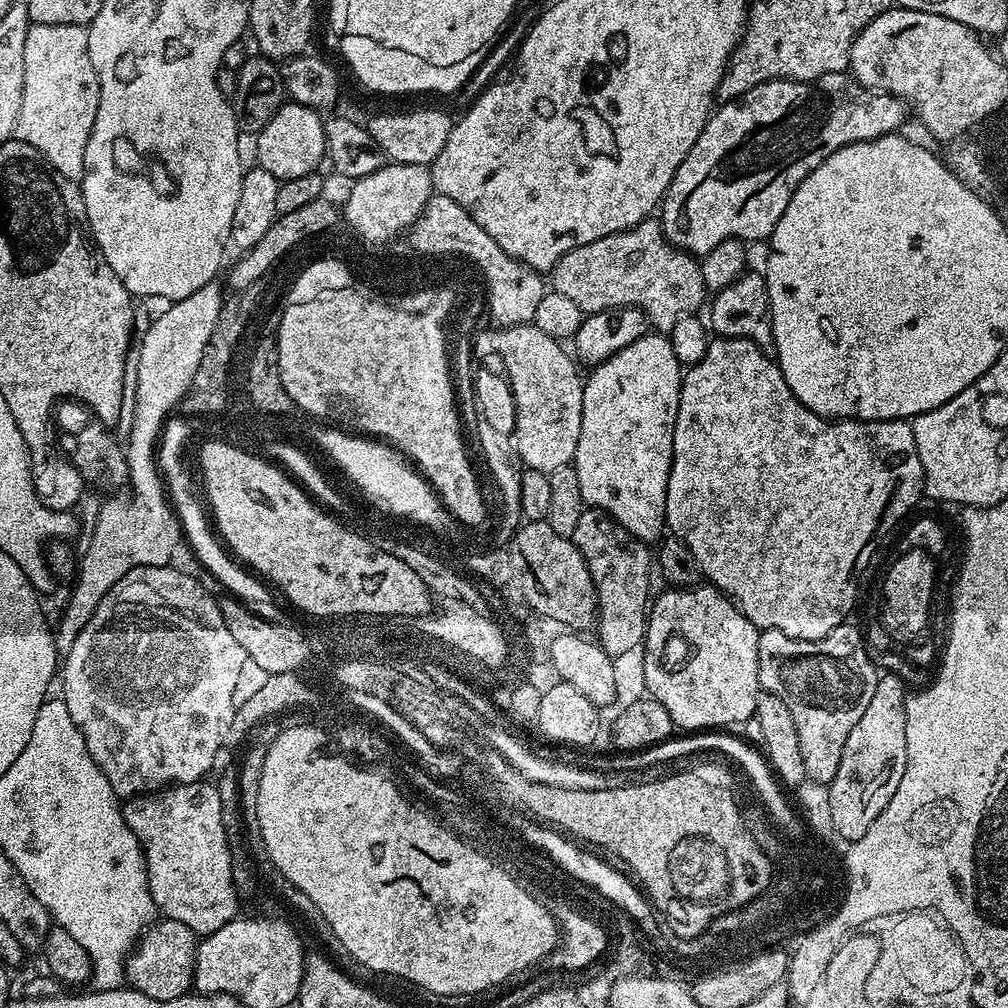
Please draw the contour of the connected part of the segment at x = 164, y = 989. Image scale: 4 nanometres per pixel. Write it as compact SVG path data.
M167 918L148 925L135 948L128 953L126 980L136 991L155 1000L173 1000L189 995L196 975L196 945L198 937L182 922Z

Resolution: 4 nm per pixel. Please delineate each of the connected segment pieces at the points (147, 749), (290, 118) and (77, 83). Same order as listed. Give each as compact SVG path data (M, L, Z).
M161 566L159 568L135 568L126 573L117 584L106 594L106 598L102 598L102 602L98 606L98 610L94 614L94 618L90 618L90 622L86 622L86 626L82 626L82 634L78 634L78 638L74 638L74 646L67 652L62 662L62 676L64 672L64 693L62 699L66 710L70 710L70 718L74 718L74 726L78 726L78 730L82 734L82 738L86 742L86 750L90 750L90 758L94 758L94 762L98 762L98 766L102 770L102 774L106 774L106 778L110 782L110 786L114 790L114 794L118 798L131 798L134 796L142 796L149 792L159 792L162 788L167 788L174 784L189 784L195 780L205 779L213 771L215 765L215 755L218 748L222 745L222 740L226 735L226 730L230 727L230 722L235 716L237 704L234 702L234 685L237 684L237 677L241 672L242 662L248 659L246 650L242 650L242 646L238 646L238 641L230 634L230 630L226 630L226 622L222 622L222 614L220 613L220 605L217 597L211 596L194 577L188 572L179 572L173 566Z
M285 102L266 122L262 131L255 133L256 160L262 170L270 170L278 181L302 178L303 175L315 173L326 160L324 142L324 121L319 111L304 108L295 102Z
M29 23L24 51L24 89L22 90L22 110L18 114L15 135L25 140L62 178L77 182L84 178L84 155L94 130L94 118L98 114L98 74L94 62L90 62L88 30L82 24L34 24Z

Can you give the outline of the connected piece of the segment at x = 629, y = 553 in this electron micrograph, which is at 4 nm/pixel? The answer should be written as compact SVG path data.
M585 510L582 518L578 518L578 526L570 539L581 552L582 558L585 559L586 566L589 568L590 578L593 579L594 590L596 591L596 617L594 621L594 631L596 630L596 633L594 633L594 636L600 647L604 648L606 654L613 658L620 658L628 650L639 649L644 643L644 632L648 629L648 614L650 611L650 595L648 596L648 591L652 588L652 572L654 576L654 556L651 551L648 553L649 545L645 541L639 540L637 536L631 536L618 521L612 519L608 513L599 510Z

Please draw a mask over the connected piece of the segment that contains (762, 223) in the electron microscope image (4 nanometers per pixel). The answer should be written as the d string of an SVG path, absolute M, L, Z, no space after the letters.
M848 72L822 74L817 80L762 82L762 86L754 86L754 90L746 90L746 94L737 96L734 100L723 101L708 117L702 134L698 134L698 142L694 142L694 146L690 146L690 154L686 154L686 158L682 158L682 166L678 166L664 199L659 205L658 219L665 238L672 243L673 248L681 248L683 252L697 258L710 254L710 250L714 250L714 246L718 246L718 242L723 240L767 241L772 235L774 226L778 226L778 218L782 218L782 214L786 214L786 206L790 206L790 198L794 198L794 190L798 190L798 186L802 186L804 179L814 170L818 170L818 166L822 166L822 162L826 158L830 158L830 154L834 154L847 144L857 144L867 140L876 140L880 136L893 135L897 130L903 129L900 127L904 124L904 112L906 113L904 101L899 100L896 96L888 96L884 92L874 92L871 88L863 88L857 80L852 79Z

